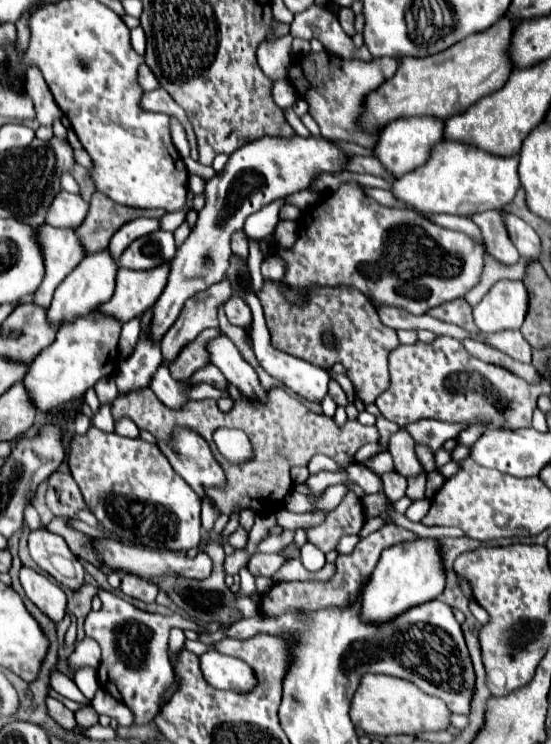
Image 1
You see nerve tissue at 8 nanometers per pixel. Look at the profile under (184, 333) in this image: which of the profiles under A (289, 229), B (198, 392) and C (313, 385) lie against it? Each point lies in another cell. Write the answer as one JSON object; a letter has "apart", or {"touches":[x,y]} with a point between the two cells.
{"A":"apart","B":"apart","C":{"touches":[230,284]}}

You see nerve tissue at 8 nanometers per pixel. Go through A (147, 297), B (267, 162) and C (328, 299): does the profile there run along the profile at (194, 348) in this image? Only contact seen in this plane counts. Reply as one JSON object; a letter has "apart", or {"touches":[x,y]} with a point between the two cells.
{"A":"apart","B":"apart","C":"apart"}

